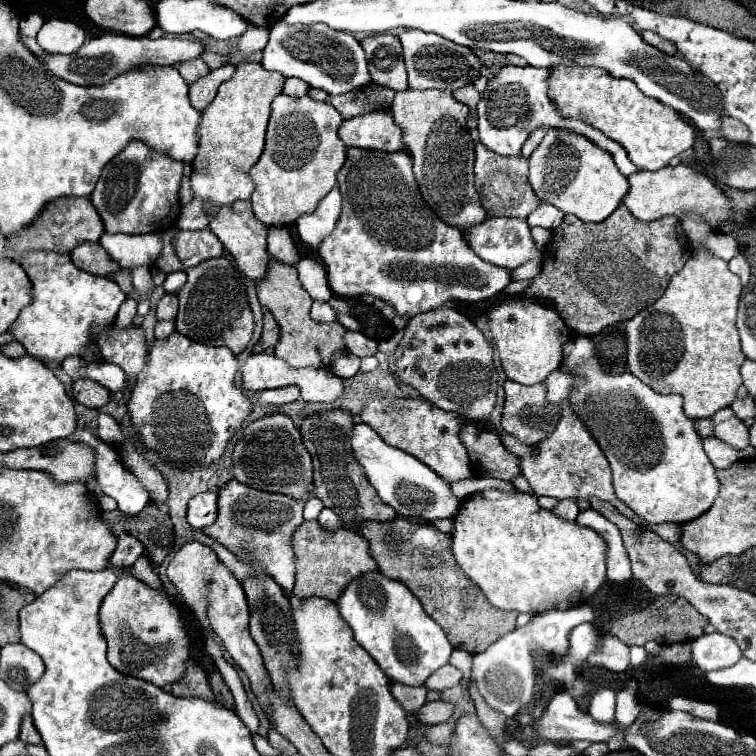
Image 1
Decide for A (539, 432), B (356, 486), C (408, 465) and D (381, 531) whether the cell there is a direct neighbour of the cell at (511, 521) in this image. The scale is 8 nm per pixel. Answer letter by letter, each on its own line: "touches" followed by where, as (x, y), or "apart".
A: apart
B: apart
C: touches (457, 510)
D: touches (474, 583)

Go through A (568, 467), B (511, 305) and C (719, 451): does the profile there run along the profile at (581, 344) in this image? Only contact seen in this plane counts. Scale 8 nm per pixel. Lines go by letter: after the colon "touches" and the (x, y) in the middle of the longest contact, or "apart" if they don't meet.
A: touches (599, 447)
B: touches (561, 350)
C: touches (707, 456)

